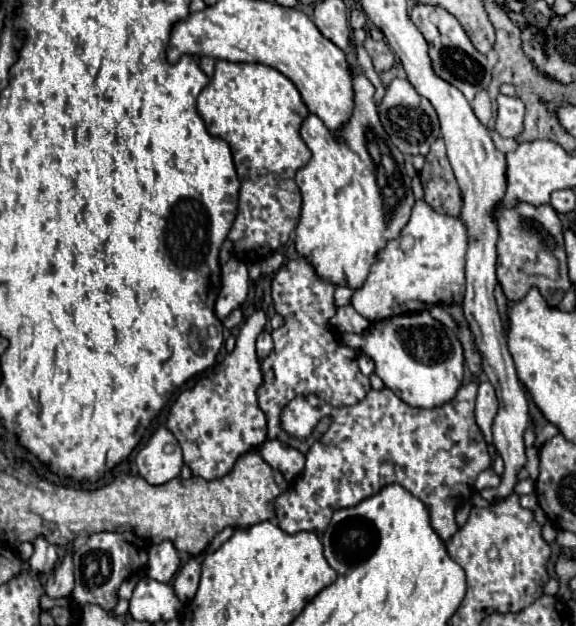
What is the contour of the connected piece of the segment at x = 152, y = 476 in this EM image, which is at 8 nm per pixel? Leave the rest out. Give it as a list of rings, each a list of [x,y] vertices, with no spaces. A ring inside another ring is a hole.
[[[157,426],[149,436],[149,440],[145,442],[145,446],[137,452],[135,462],[137,462],[139,474],[149,484],[165,484],[167,480],[179,476],[183,466],[183,456],[175,436],[165,426]],[[167,442],[175,444],[175,450],[171,454],[163,452],[163,446]]]

